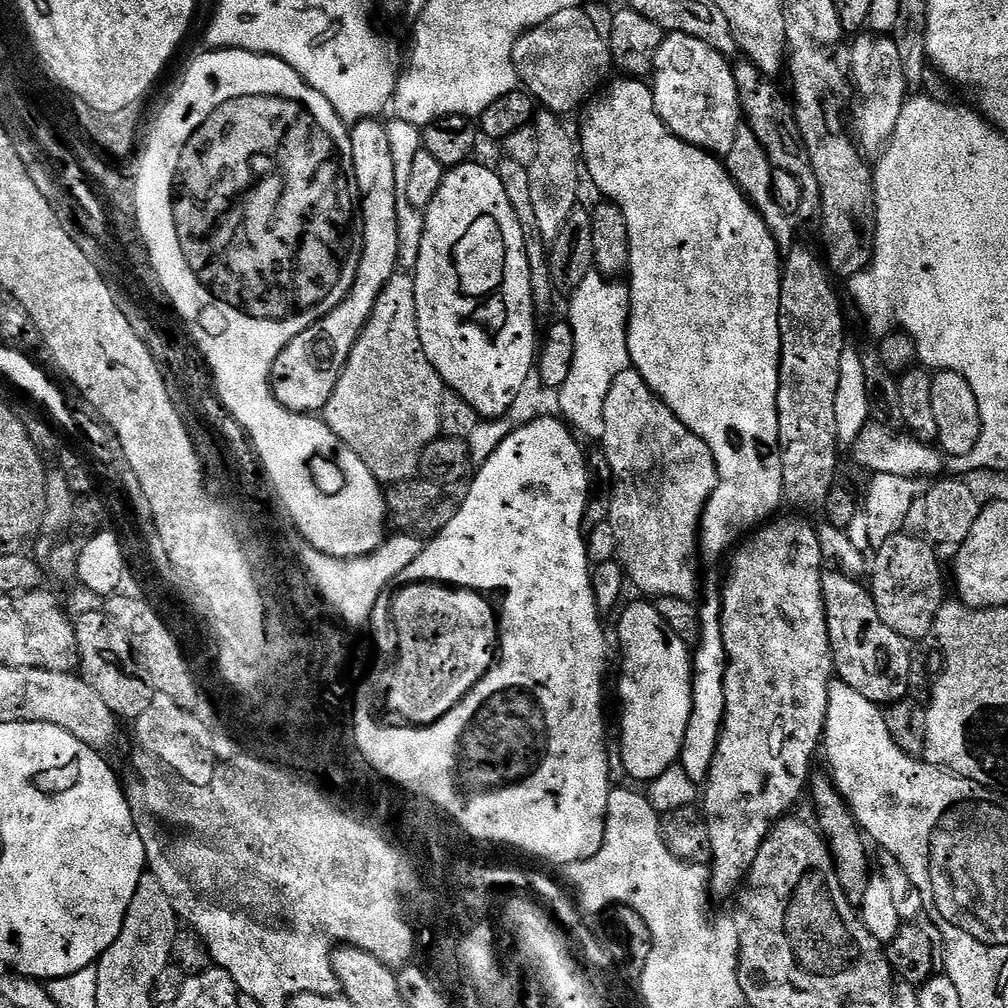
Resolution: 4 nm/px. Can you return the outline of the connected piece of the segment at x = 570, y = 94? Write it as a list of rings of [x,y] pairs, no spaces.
[[[582,8],[562,10],[562,14],[554,14],[554,18],[524,33],[516,43],[512,61],[516,64],[519,83],[545,109],[557,114],[583,109],[593,95],[591,92],[614,68],[609,41],[598,34]]]

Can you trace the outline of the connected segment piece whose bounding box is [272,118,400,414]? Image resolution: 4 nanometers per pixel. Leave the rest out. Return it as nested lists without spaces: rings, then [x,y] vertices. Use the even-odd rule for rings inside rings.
[[[379,119],[359,120],[351,125],[356,177],[362,197],[364,249],[355,286],[343,302],[320,323],[307,328],[282,350],[272,372],[273,391],[284,408],[291,412],[316,414],[334,394],[352,347],[372,317],[384,287],[397,275],[399,264],[398,197],[395,190],[394,157],[385,125]]]

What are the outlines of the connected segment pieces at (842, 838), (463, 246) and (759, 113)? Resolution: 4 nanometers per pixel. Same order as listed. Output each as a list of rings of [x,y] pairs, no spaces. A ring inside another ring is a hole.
[[[813,775],[810,780],[810,796],[816,803],[816,812],[820,815],[818,830],[824,837],[824,843],[828,846],[828,851],[832,854],[832,861],[838,874],[838,882],[846,894],[846,898],[852,905],[858,906],[866,898],[866,888],[870,879],[868,872],[868,847],[869,841],[860,829],[860,823],[854,818],[852,807],[847,802],[844,795],[836,789],[836,785],[831,775]]]
[[[476,163],[457,164],[456,167],[445,171],[442,186],[438,186],[438,194],[434,194],[434,198],[428,203],[424,212],[421,254],[414,271],[414,279],[416,281],[416,305],[418,306],[418,330],[422,338],[424,353],[430,358],[434,370],[438,370],[438,374],[451,391],[466,398],[466,402],[470,402],[478,410],[481,418],[495,420],[497,416],[507,414],[516,405],[516,400],[529,387],[529,385],[527,386],[528,379],[531,376],[533,379],[534,369],[538,364],[538,336],[536,340],[538,317],[531,290],[531,268],[527,258],[526,228],[507,197],[506,186],[503,185],[503,178],[499,176],[497,169],[492,166],[487,168],[484,164]]]
[[[738,62],[732,64],[734,82],[738,86],[740,95],[740,111],[747,127],[764,146],[773,169],[786,171],[798,180],[802,188],[799,215],[804,215],[808,220],[816,220],[820,211],[820,183],[818,174],[814,170],[814,162],[810,158],[810,150],[800,133],[800,127],[796,121],[796,110],[789,93],[784,92],[776,85],[777,81],[768,76],[758,66],[751,62]]]

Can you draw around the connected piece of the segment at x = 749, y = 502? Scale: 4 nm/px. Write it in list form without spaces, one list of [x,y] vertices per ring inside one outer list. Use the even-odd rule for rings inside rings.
[[[620,78],[616,85],[605,94],[601,100],[593,99],[587,105],[586,111],[583,113],[584,125],[578,132],[578,141],[580,151],[583,153],[583,167],[586,169],[586,176],[589,180],[592,179],[596,183],[596,188],[600,192],[605,192],[609,201],[615,202],[620,209],[626,214],[626,224],[630,230],[630,262],[628,263],[630,277],[630,287],[628,290],[628,358],[631,367],[636,369],[638,374],[642,374],[644,381],[650,386],[650,390],[654,390],[654,394],[660,397],[662,402],[666,402],[666,406],[670,406],[673,412],[680,421],[694,434],[698,434],[700,438],[708,446],[716,458],[716,469],[720,474],[720,483],[716,485],[714,494],[708,499],[708,504],[704,508],[704,517],[700,520],[700,542],[699,547],[708,556],[720,556],[723,552],[731,553],[749,534],[757,531],[765,522],[771,521],[777,515],[776,512],[780,508],[780,504],[785,503],[784,499],[784,452],[780,449],[780,427],[778,426],[778,390],[780,389],[780,355],[782,354],[782,334],[780,333],[780,277],[782,275],[782,250],[776,245],[776,240],[773,238],[770,230],[766,226],[764,217],[760,215],[760,211],[756,209],[755,204],[744,195],[744,191],[736,184],[734,178],[728,172],[725,161],[719,155],[707,152],[705,148],[696,148],[693,144],[687,144],[685,140],[679,140],[675,134],[662,122],[662,118],[656,109],[656,102],[651,87],[643,79],[640,78]]]

